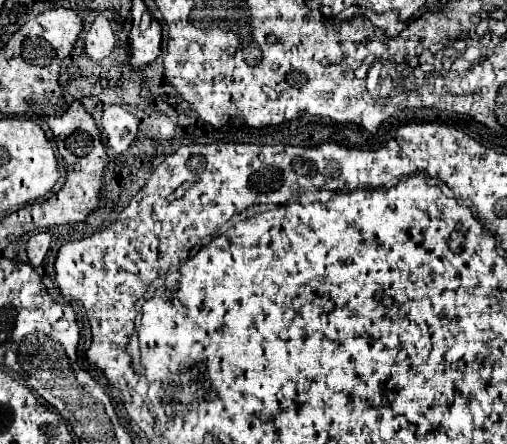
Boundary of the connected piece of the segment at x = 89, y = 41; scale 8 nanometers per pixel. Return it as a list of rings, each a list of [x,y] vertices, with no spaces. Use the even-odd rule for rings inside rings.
[[[98,14],[94,24],[90,26],[90,30],[86,32],[86,46],[84,52],[88,54],[90,60],[102,60],[106,58],[106,54],[110,54],[116,46],[116,36],[108,24],[108,20]]]

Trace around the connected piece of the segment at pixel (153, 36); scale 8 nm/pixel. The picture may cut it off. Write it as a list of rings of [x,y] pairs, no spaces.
[[[152,20],[148,30],[140,30],[138,22],[134,24],[132,32],[130,32],[130,46],[132,46],[132,54],[130,54],[130,62],[134,68],[142,68],[146,64],[150,64],[152,60],[156,60],[160,56],[160,42],[162,42],[162,26],[158,20]]]

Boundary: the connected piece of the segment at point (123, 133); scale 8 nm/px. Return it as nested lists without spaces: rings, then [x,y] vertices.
[[[108,106],[102,116],[102,130],[108,138],[108,146],[114,152],[126,152],[138,134],[138,120],[132,114],[124,114],[122,106]]]

